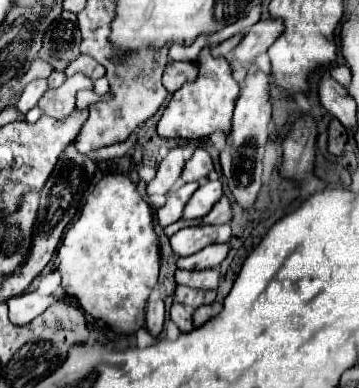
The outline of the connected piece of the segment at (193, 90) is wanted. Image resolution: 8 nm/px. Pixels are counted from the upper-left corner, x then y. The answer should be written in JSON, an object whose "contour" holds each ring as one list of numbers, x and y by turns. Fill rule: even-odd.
{"contour":[[205,46,197,60,197,80,185,82,169,100,169,106,165,108,159,124,157,134,163,138,207,138,215,130,229,132,231,130,231,116,235,106,235,96,239,96,239,84,235,82,231,68,225,58,215,58,211,54,213,46]]}

